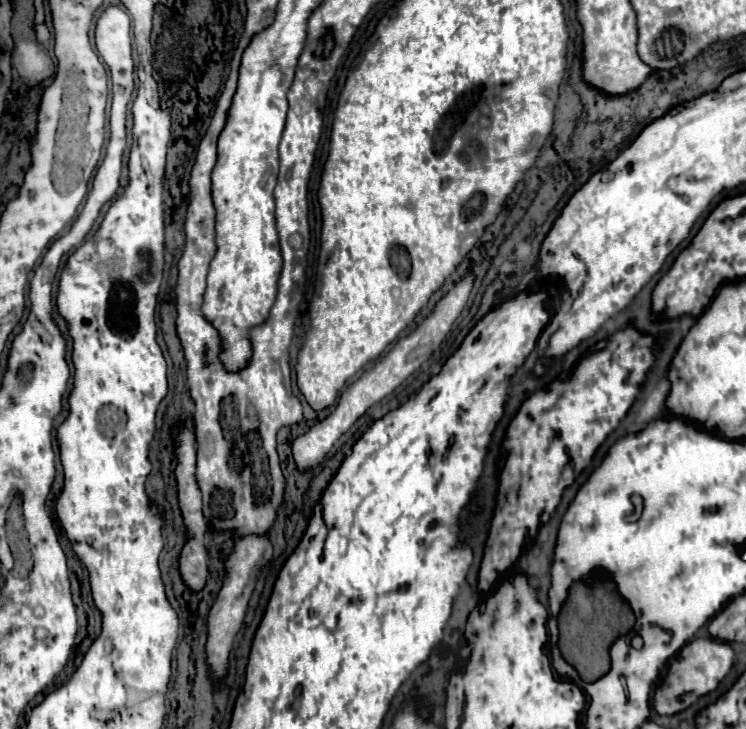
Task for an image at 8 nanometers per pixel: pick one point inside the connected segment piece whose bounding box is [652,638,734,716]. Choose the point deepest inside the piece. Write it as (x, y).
(698, 668)

